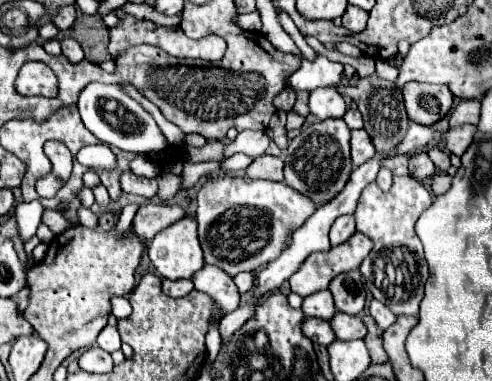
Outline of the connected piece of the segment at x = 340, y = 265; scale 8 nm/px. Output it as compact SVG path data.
M354 233L352 239L348 239L346 243L336 245L326 253L310 255L290 277L290 287L300 297L328 289L330 281L336 275L358 269L370 251L372 241L362 233Z

